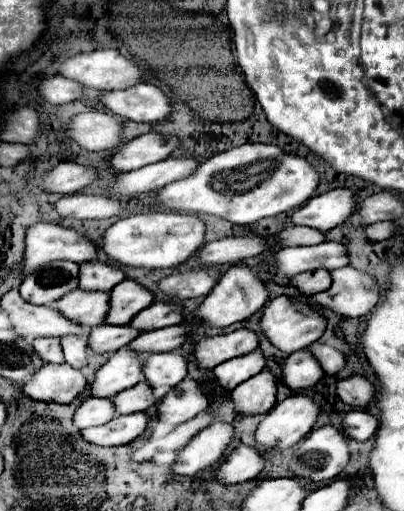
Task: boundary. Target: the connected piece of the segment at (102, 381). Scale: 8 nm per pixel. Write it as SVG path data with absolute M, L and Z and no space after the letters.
M123 347L115 351L109 361L97 369L95 381L91 383L93 397L113 397L119 391L143 381L141 355Z

